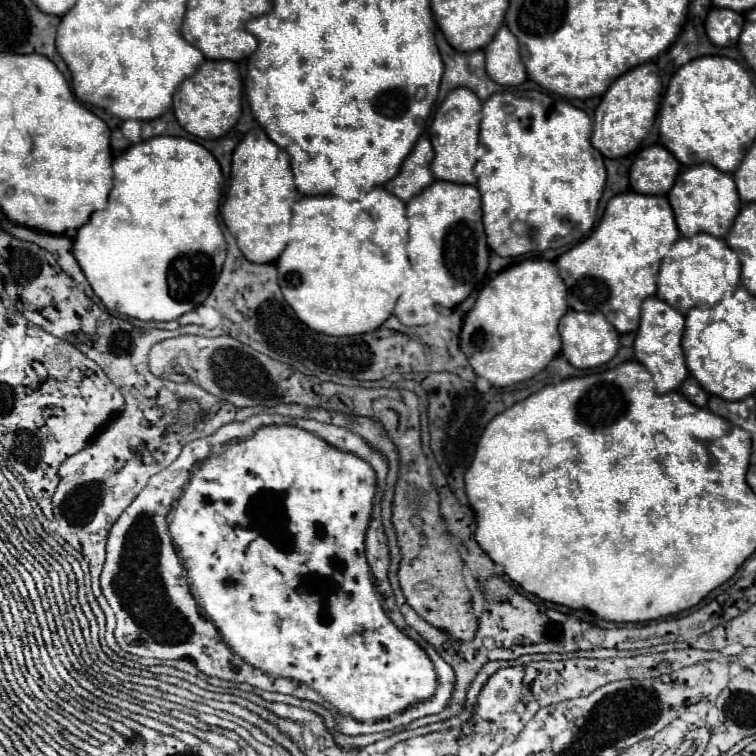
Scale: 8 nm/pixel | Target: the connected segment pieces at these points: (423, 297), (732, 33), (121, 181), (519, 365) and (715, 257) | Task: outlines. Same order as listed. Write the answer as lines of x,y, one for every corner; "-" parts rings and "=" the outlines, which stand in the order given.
437,180
407,202
407,218
411,224
407,250
415,274
405,284
395,316
405,326
423,326
435,322
443,308
461,304
487,274
489,246
481,222
481,194
469,184
=
713,8
707,16
705,28
715,46
737,46
743,28
743,16
727,8
=
155,136
119,154
113,162
113,188
107,208
91,214
89,222
77,230
73,244
73,256
105,308
145,322
171,322
201,306
226,258
220,224
225,224
221,208
227,192
229,180
224,178
219,162
193,140
=
525,258
485,284
461,330
461,350
477,376
505,388
539,374
559,352
559,320
567,312
565,282
555,262
=
697,234
693,238
677,240
669,254
661,260
661,270
657,278
657,298
665,300
669,306
685,314
697,304
715,304
727,290
739,286
741,264
737,252
733,252
725,238
715,238
709,234

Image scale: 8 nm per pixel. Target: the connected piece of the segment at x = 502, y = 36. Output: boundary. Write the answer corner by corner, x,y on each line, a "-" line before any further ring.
501,26
495,38
485,46
485,58
487,74
493,82
501,86
519,86
525,82
527,74
519,56
519,44
507,26

